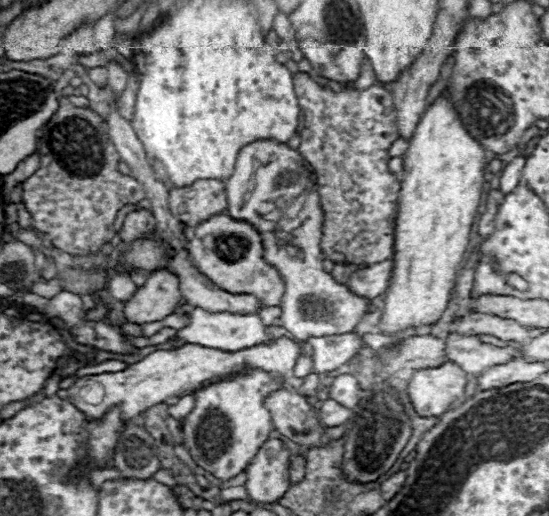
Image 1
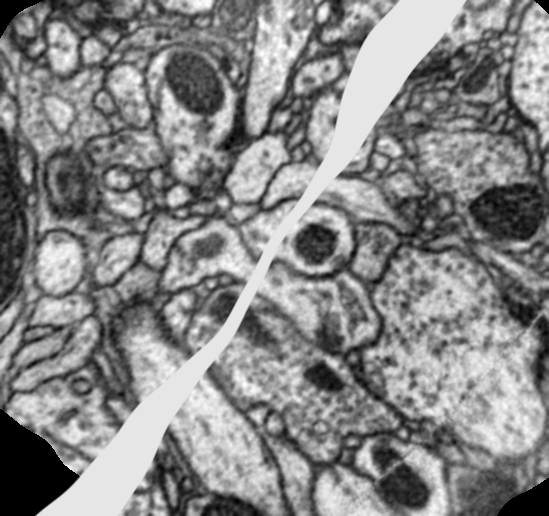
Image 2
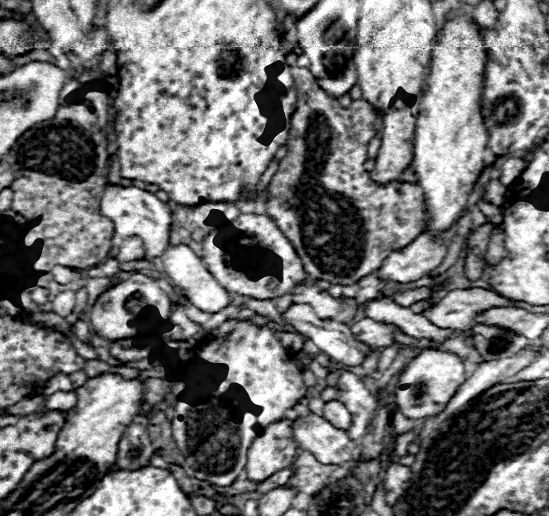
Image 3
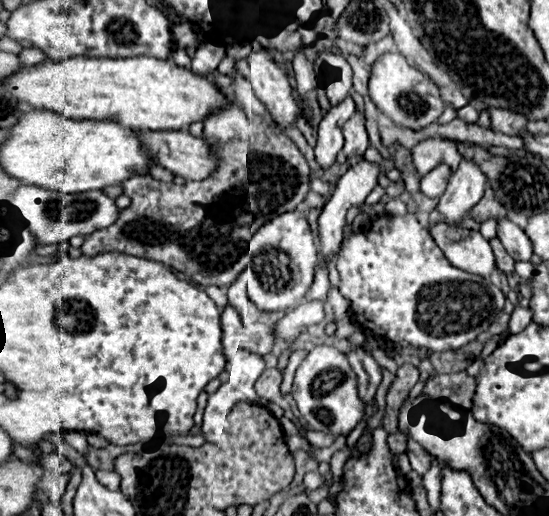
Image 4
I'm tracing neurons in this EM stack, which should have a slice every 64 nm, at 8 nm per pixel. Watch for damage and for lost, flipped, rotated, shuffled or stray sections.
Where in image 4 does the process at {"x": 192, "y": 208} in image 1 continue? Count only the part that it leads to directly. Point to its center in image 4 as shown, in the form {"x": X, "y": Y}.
{"x": 251, "y": 328}

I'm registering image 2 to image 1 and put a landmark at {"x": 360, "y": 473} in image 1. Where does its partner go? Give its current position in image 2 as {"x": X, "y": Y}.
{"x": 56, "y": 150}

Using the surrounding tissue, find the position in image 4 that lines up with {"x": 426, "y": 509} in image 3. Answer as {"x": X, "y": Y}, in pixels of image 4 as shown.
{"x": 530, "y": 96}

